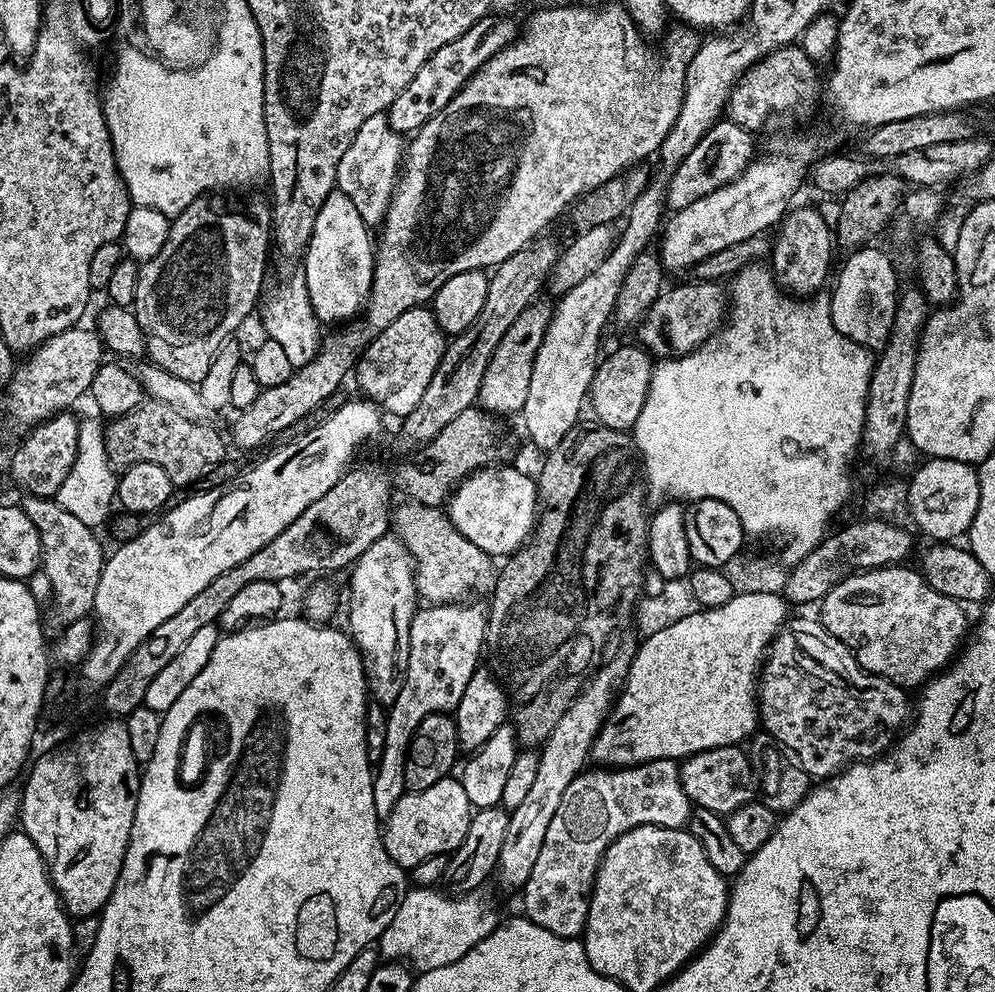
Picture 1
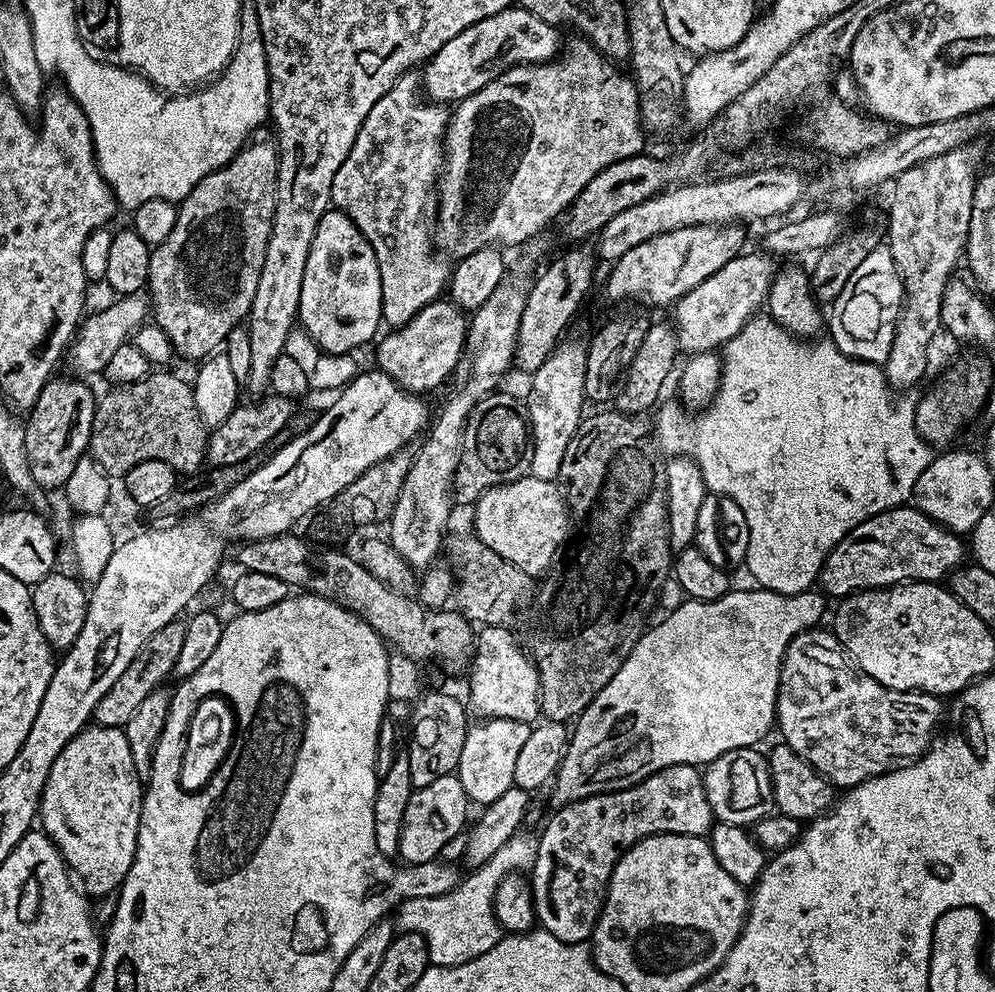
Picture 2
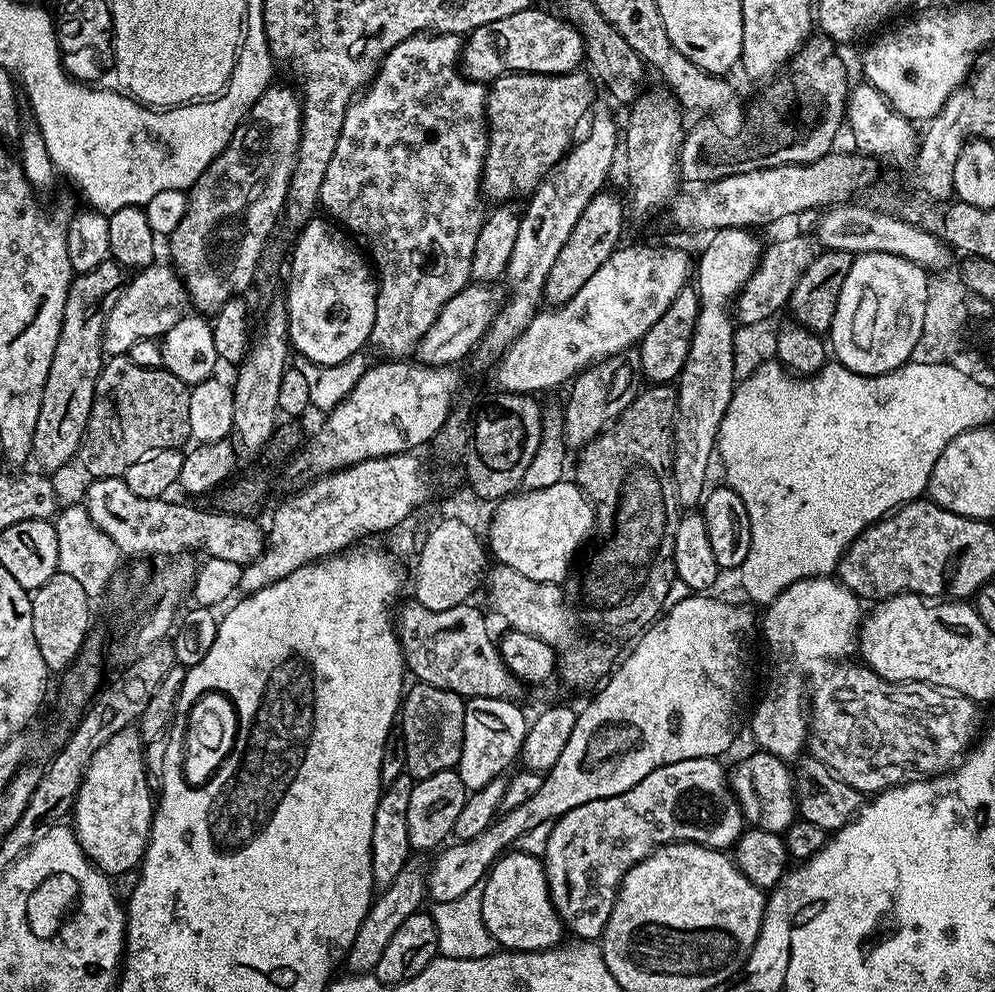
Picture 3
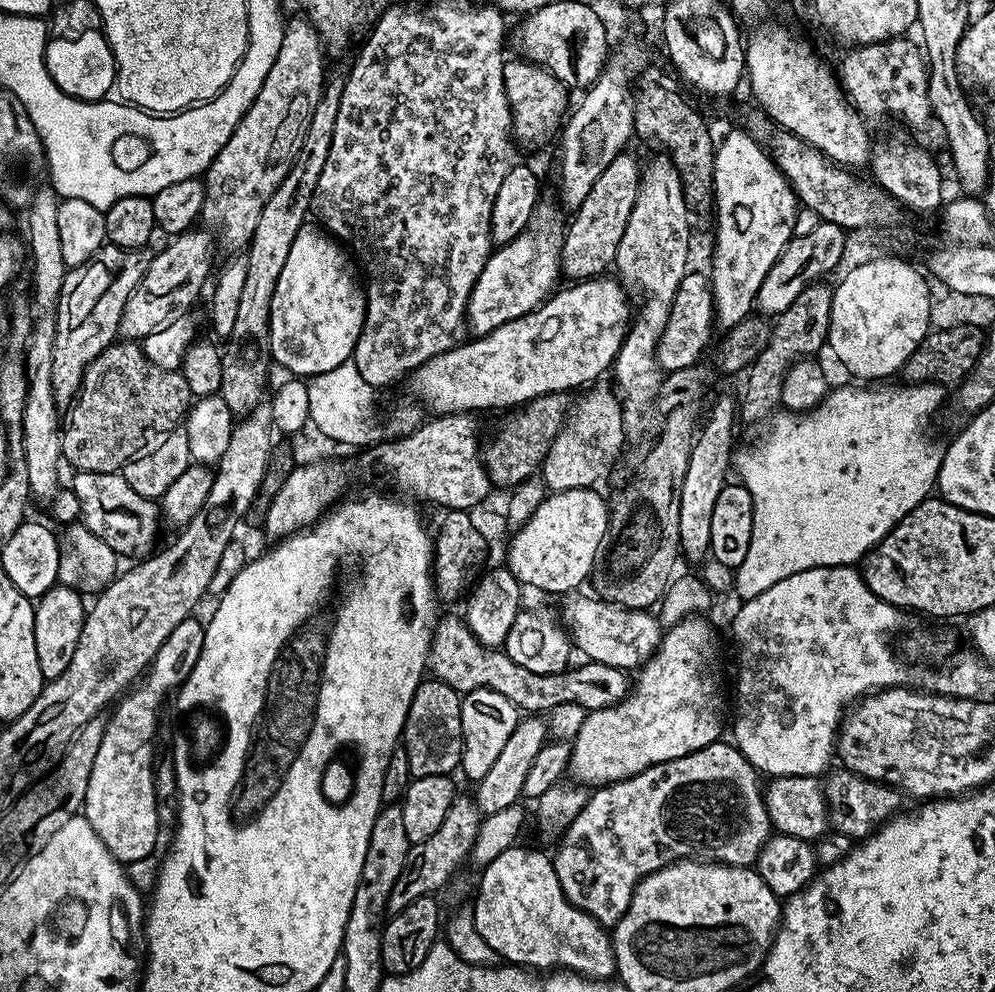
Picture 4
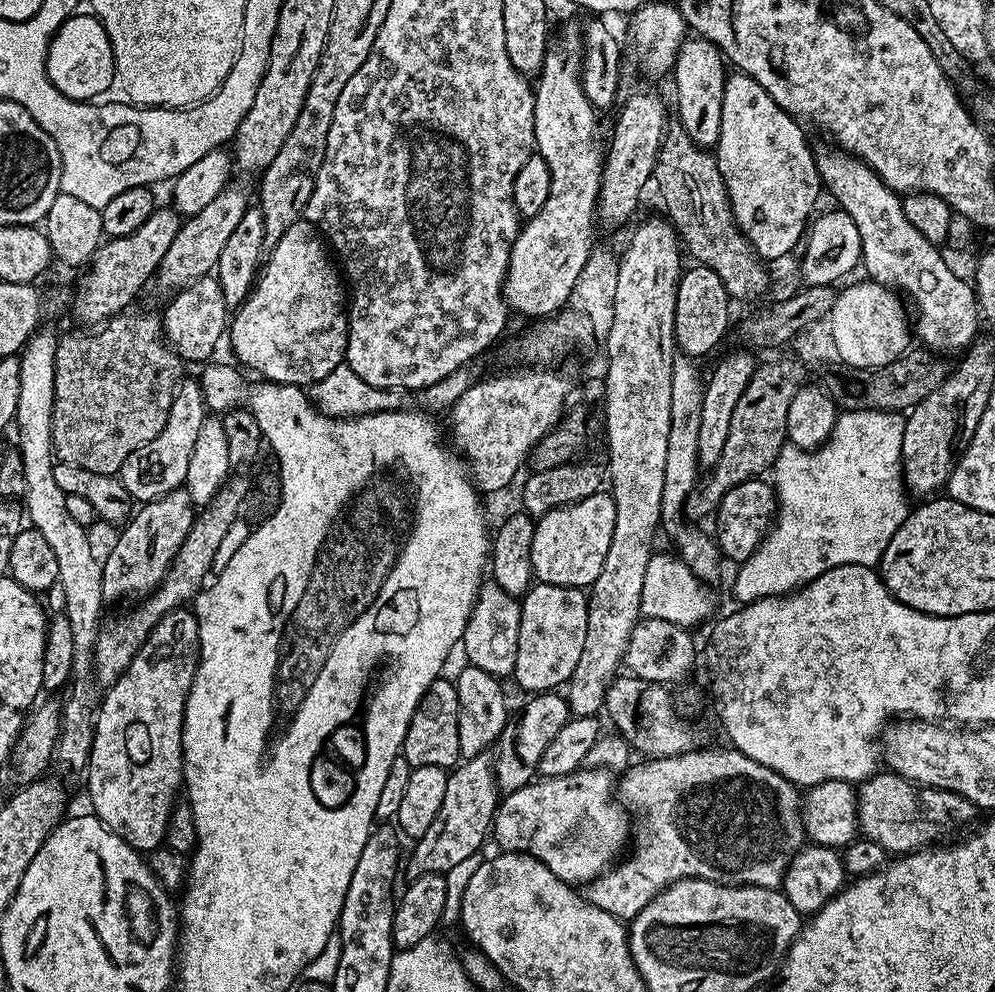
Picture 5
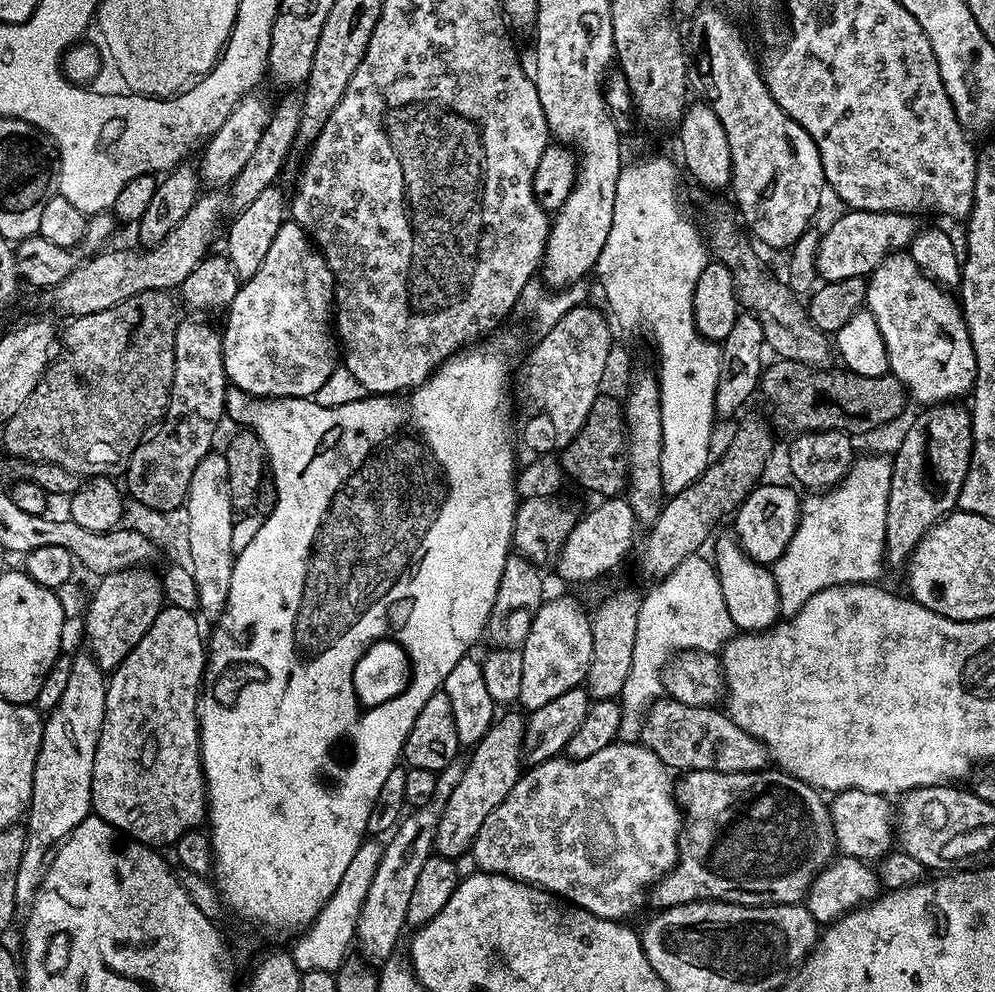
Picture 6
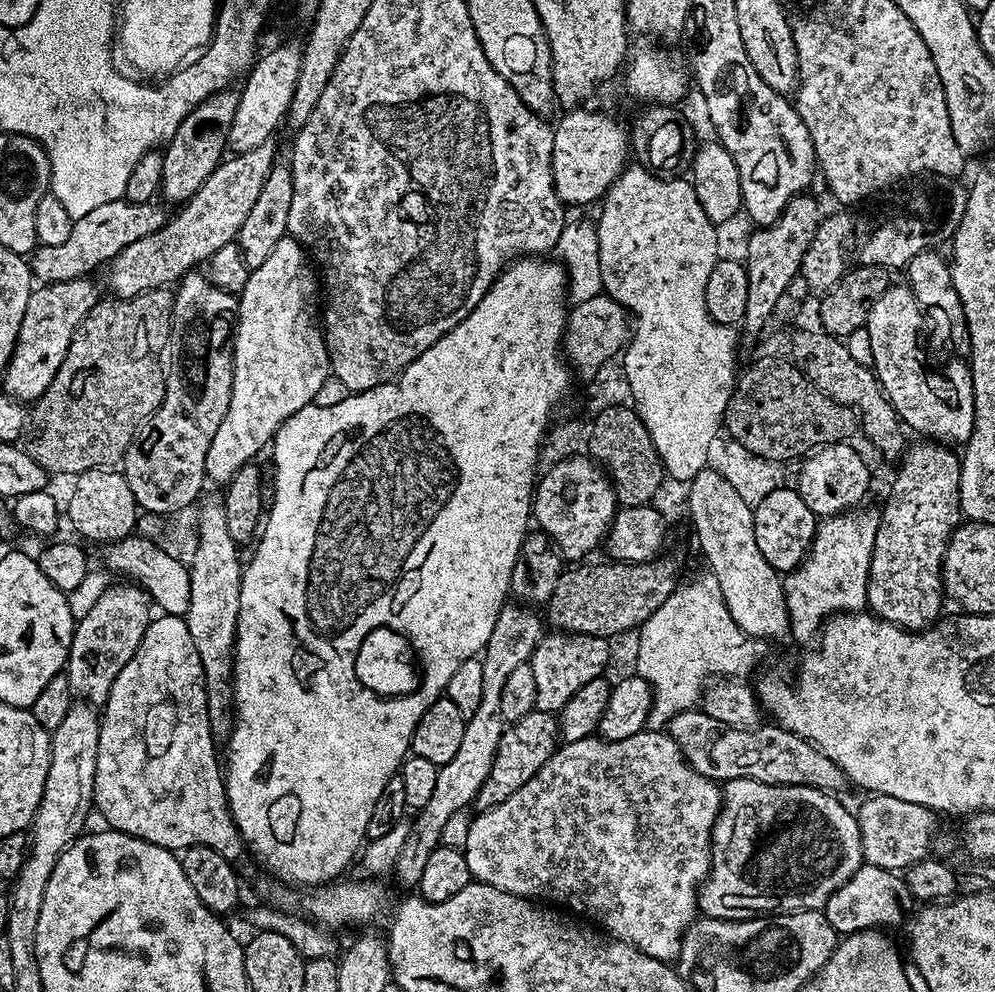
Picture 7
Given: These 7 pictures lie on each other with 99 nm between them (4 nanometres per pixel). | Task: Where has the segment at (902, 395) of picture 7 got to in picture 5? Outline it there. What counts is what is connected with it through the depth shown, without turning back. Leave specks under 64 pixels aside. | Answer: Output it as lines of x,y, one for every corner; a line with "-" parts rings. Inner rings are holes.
839,146
832,148
815,149
816,169
820,175
820,183
837,200
839,211
850,214
854,218
854,226
858,226
858,234
862,242
862,268
865,268
867,279
883,284
885,288
891,288
897,293
903,294
916,307
914,312
914,332
920,335
920,340
925,349
933,354
945,354
944,352
963,353
971,347
973,340
977,339
976,316
978,320
978,301
975,287
968,284
944,261
941,249
931,244
910,224
903,212
904,201
891,188
886,187
880,175
864,161
851,156

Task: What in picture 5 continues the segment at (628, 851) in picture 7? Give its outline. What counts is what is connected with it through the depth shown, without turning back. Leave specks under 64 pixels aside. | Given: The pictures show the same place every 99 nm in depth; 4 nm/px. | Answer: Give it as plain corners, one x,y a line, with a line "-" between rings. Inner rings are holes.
583,767
579,772
571,772
558,778
537,778
531,784
522,786
522,790
507,793
499,801
496,815
492,817
490,832
494,840
496,836
497,849
532,856
548,867
550,874
562,878
562,882
570,886
586,886
617,863
621,855
619,852
628,840
627,814
629,815
614,799
613,773
606,767

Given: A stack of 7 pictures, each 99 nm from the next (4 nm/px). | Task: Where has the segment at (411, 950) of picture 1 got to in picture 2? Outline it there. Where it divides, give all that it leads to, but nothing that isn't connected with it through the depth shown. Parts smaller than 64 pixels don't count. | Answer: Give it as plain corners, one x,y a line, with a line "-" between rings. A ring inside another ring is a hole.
517,834
511,836
501,847
494,852
493,857
482,866
467,873
460,881
459,887
446,894
434,895
431,898
412,898
401,901
394,914
394,923
397,931
420,933
426,938
429,963
433,967
449,968
461,965
462,962
472,961
479,954
484,954
492,949
502,935
502,929
497,922
496,912
493,910
493,898
497,894
502,878
513,874
528,874
537,861
537,846
539,841
535,837

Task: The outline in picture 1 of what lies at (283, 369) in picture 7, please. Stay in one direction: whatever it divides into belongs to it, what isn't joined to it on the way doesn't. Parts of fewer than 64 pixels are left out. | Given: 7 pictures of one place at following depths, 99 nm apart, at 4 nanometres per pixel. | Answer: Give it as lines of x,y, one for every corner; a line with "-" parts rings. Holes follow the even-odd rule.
334,190
326,198
326,202
322,202
322,210
318,210
318,218
314,218
314,230
310,234
308,248
302,257
304,285
308,291
312,313
316,315
321,325
340,326
345,322
355,321
363,313
368,303
368,296
372,293
372,279
376,265
374,236
368,232
371,232
370,225
364,221
362,214
358,214
354,202
350,202
346,194

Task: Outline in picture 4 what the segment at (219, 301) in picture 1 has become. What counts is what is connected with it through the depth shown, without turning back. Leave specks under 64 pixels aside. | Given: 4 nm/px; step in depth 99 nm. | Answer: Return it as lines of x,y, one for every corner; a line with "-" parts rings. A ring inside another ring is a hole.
306,18
287,21
282,38
282,50
274,62
258,98
246,110
242,122
230,134
226,146
218,150
214,162
204,173
204,201
200,220
213,229
220,228
220,236
228,250
247,249
262,215
262,206
270,202
270,194
278,190
282,178
294,166
302,138
314,118
314,110
324,92
324,52
320,49
321,33

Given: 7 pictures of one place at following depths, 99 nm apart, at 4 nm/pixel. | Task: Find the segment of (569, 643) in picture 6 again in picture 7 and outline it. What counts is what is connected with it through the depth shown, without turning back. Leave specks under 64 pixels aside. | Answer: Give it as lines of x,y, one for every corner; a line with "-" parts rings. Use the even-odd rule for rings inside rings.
582,634
551,635
545,635
540,643
536,645
532,652
530,671
534,676
534,686
536,687
535,711
556,714
559,713
562,706
566,706
566,702
570,702
570,698
574,698
574,694
578,694
578,690
582,690
582,686
586,686
586,682
605,675
604,667
608,664
609,641
605,637

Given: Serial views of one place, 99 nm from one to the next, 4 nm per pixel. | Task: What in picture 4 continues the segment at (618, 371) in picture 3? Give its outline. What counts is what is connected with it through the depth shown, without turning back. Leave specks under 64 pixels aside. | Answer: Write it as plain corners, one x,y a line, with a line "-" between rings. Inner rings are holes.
596,382
579,393
580,401
571,405
550,454
542,465
542,479
549,493
596,488
599,480
607,478
624,448
624,406
611,383

